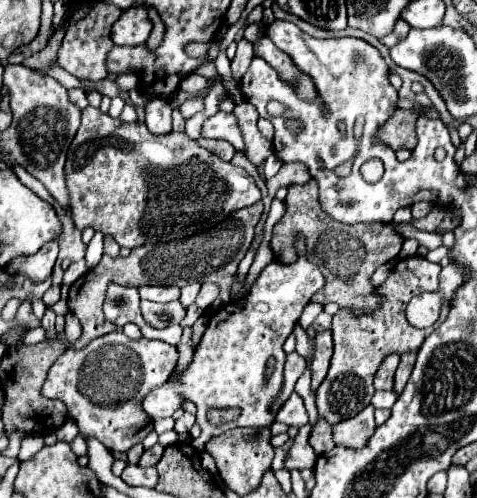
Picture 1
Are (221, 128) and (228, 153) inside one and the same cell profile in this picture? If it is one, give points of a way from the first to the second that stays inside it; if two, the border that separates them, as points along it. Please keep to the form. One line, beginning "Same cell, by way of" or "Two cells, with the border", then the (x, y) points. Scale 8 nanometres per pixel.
Two cells, with the border (201, 138), (226, 140), (228, 141), (228, 143), (231, 143), (235, 147), (235, 150), (237, 151)

